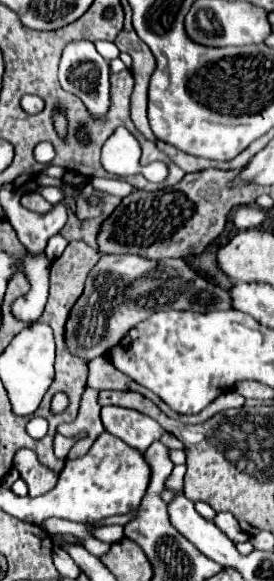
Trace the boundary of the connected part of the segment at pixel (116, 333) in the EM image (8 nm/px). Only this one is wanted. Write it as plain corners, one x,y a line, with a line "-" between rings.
102,255
86,279
86,289
76,301
66,323
66,345
78,357
98,357
120,343
120,339
160,309
216,311
230,309
230,293
198,275
184,259
152,261
140,255

